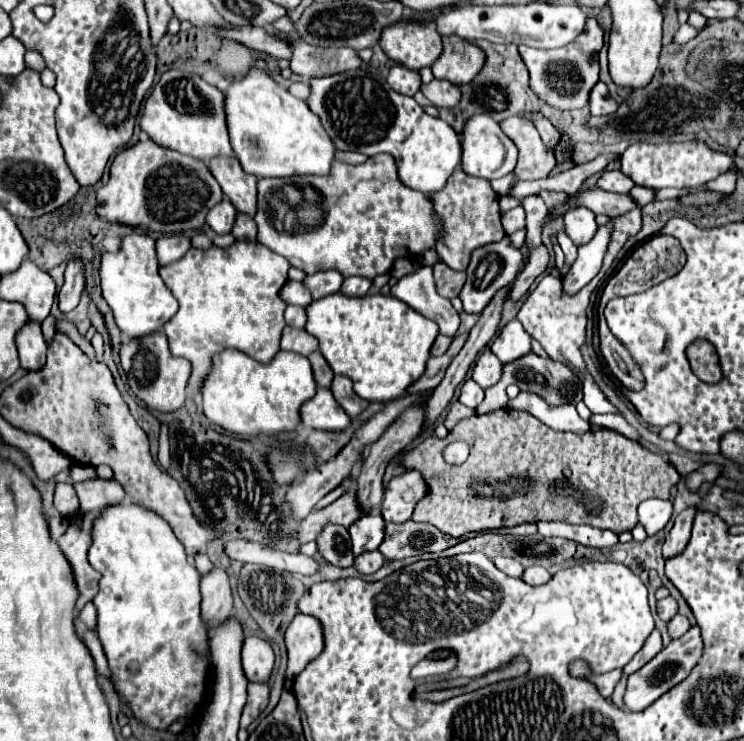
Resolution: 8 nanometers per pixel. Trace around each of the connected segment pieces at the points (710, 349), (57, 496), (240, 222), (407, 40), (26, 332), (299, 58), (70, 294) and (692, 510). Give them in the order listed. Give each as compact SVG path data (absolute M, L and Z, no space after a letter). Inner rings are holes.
M700 339L688 347L688 361L694 375L704 383L716 383L722 377L722 369L716 357L714 345L705 339Z
M58 483L56 485L56 493L54 493L54 507L58 509L58 513L64 517L64 519L74 519L78 509L80 509L80 503L78 503L78 497L76 497L76 491L72 485L68 483Z
M236 213L232 235L238 241L256 241L256 223L246 213Z
M402 19L380 35L382 51L408 69L430 67L442 53L442 39L434 21Z
M28 321L20 335L16 335L16 347L20 353L20 365L26 371L38 371L46 363L46 341L42 337L40 323Z
M300 41L294 47L296 49L290 59L290 69L292 73L308 77L308 79L334 75L334 73L342 73L348 69L358 69L362 63L358 53L348 47L320 49L320 47L300 43Z
M72 259L66 267L66 277L64 277L64 287L58 295L58 307L60 313L70 313L72 309L76 309L78 301L80 301L80 293L84 289L84 265L76 259Z
M690 505L688 509L684 509L676 517L674 527L670 529L670 533L666 535L666 541L664 541L664 559L678 555L686 547L686 543L690 539L690 529L692 529L694 515L696 515L696 507Z

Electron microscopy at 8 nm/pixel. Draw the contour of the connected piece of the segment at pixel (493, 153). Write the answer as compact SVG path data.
M480 113L476 117L470 117L464 123L462 135L460 135L460 143L462 143L462 169L464 173L472 175L472 177L482 177L482 179L498 179L504 177L508 173L514 171L516 167L516 159L518 159L518 149L512 143L512 139L508 139L502 129L498 127L496 121L492 121L492 117L488 117L486 113Z

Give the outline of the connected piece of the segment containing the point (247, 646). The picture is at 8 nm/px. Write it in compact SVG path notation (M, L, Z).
M246 637L242 645L242 669L248 681L266 683L274 667L274 651L262 637Z

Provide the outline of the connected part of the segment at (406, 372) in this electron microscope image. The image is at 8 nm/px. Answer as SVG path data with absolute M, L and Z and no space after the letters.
M332 293L328 297L316 299L306 307L308 323L306 331L318 339L318 349L330 363L336 375L346 375L354 381L354 391L366 401L392 401L406 393L406 389L424 373L426 361L430 357L430 347L438 335L438 325L424 315L416 313L404 301L392 295L364 295L348 297L344 293Z

